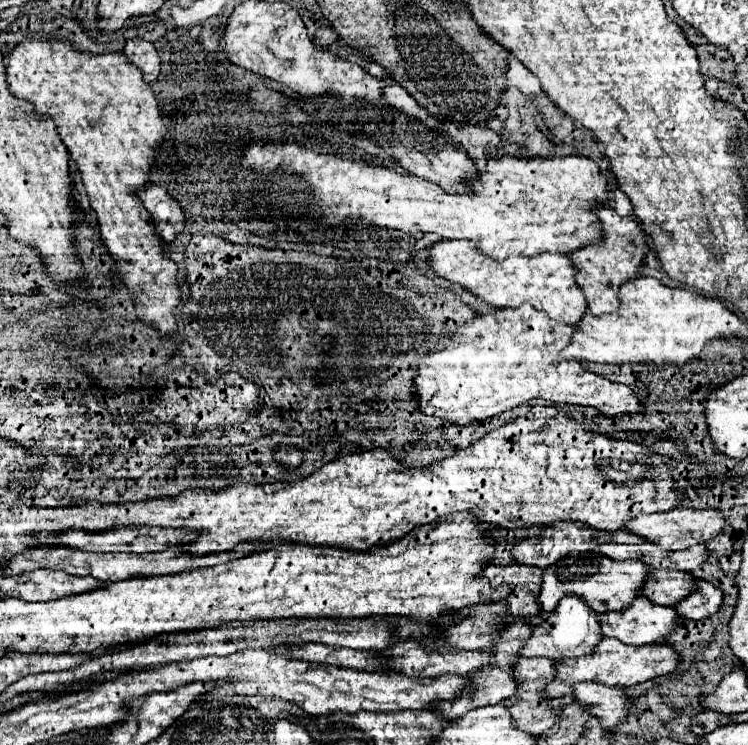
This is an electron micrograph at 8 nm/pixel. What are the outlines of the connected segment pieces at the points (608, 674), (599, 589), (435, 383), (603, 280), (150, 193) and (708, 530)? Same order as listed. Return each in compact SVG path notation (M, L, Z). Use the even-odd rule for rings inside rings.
M603 637L603 641L595 647L595 653L591 657L559 661L555 681L551 681L551 685L547 685L547 697L553 699L553 697L569 695L573 691L573 687L577 683L583 683L583 681L599 681L599 683L607 683L607 685L629 687L629 685L637 685L637 683L643 683L643 681L651 681L655 677L671 675L679 669L679 665L681 665L679 653L671 645L651 643L651 645L633 647L633 645L621 643L619 639Z
M595 551L567 555L543 571L543 587L539 593L539 607L543 611L551 611L563 599L563 595L575 593L577 597L583 597L583 601L587 601L587 605L595 613L623 611L631 605L631 601L637 595L641 595L645 581L649 577L649 571L651 571L651 567L645 565L643 561L635 561L635 559L617 561L617 559L599 555Z
M521 305L519 309L505 309L495 315L481 315L461 329L453 333L453 339L445 335L437 345L437 351L425 357L419 363L419 373L415 375L415 391L419 395L419 409L425 415L443 417L447 421L465 425L475 419L487 419L519 407L529 399L545 399L553 403L575 403L575 405L591 405L605 415L619 415L619 413L637 413L643 411L645 405L641 403L639 395L623 385L611 383L609 379L587 371L579 361L573 357L563 357L565 345L571 341L577 325L561 325L547 317L547 313L537 311L533 305Z
M599 207L597 215L603 223L605 239L587 245L583 249L577 249L569 257L573 259L573 265L577 269L577 283L583 289L589 311L593 315L605 315L605 313L615 313L619 309L619 287L637 277L641 273L645 255L649 251L649 235L643 231L643 227L633 219L633 217L621 217L617 215L615 209L609 207Z
M153 183L141 187L139 191L135 191L135 195L139 195L143 207L149 211L151 225L165 239L165 243L171 243L173 237L179 235L185 225L185 215L179 203L171 195L167 195L167 191L161 185Z
M671 509L665 513L651 513L651 515L639 515L627 523L627 529L635 535L641 535L649 539L651 543L661 545L667 551L679 551L687 549L699 543L707 543L709 539L717 537L725 527L725 517L719 509Z

